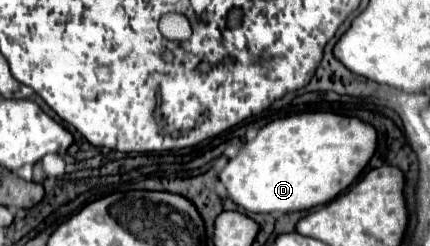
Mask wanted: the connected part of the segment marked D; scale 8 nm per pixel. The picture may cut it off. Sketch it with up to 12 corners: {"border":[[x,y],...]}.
{"border":[[303,112],[265,124],[219,180],[245,212],[327,204],[377,132]]}

